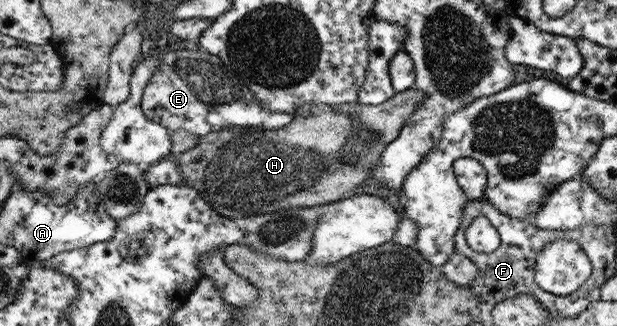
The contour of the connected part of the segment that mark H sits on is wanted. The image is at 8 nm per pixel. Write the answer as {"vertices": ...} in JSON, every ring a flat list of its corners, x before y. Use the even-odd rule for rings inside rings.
{"vertices":[[415,87,409,88,408,90,402,90,401,92,396,92,389,101,381,103,381,105,363,105,361,103,345,103,341,107,327,104,311,104,303,103,301,107,297,107,296,114,293,120,287,125,280,127,279,129,258,129,258,128,248,128,248,129,238,129,238,128,227,128,223,129,221,132,215,131,201,137,198,145,195,147,184,151,178,155,178,167,183,176,183,186,192,187,199,192,199,195,213,207,213,211,219,213,223,217,237,218,237,217,249,217,258,216,261,214,270,214,277,209,287,209,287,208,299,208,299,207,320,207,325,204,336,202,337,200,343,199,347,191,351,191,356,188,356,186,363,183,366,179,371,177,371,170,373,166,379,162,383,150,386,148,388,143,391,143,394,139,399,137,399,132,405,124,405,121,413,115,413,111,419,107,419,101,423,103,423,99,427,97,427,92,423,92]]}

